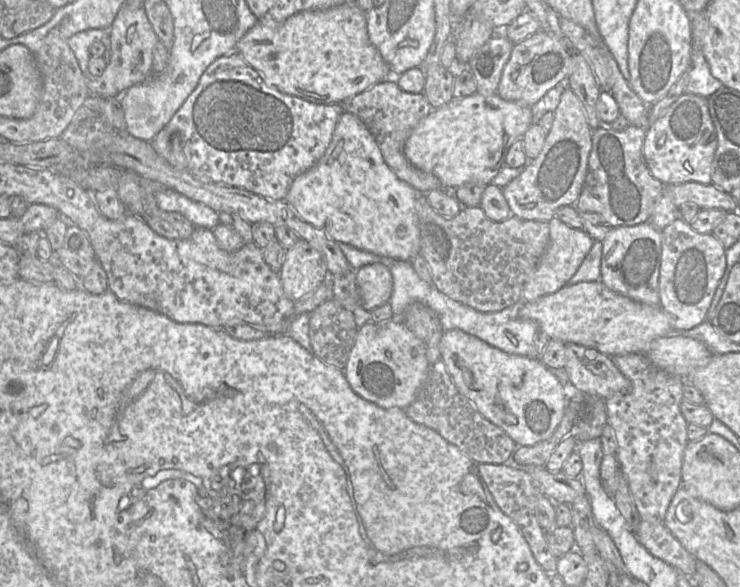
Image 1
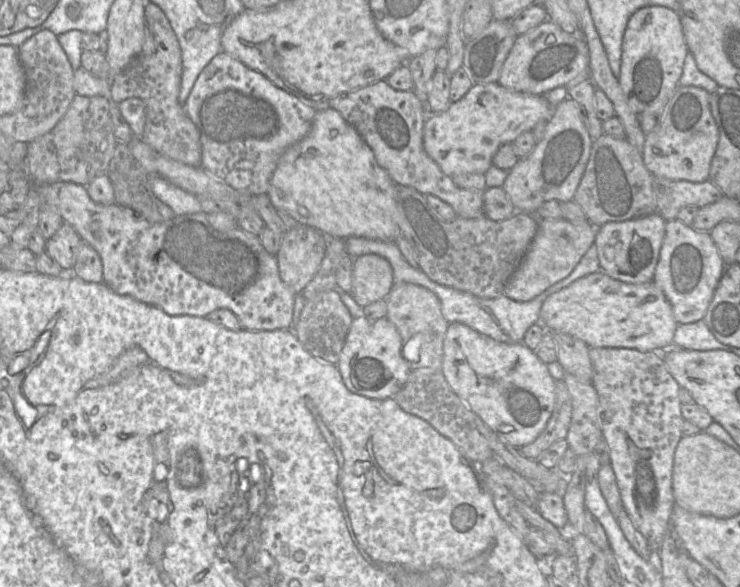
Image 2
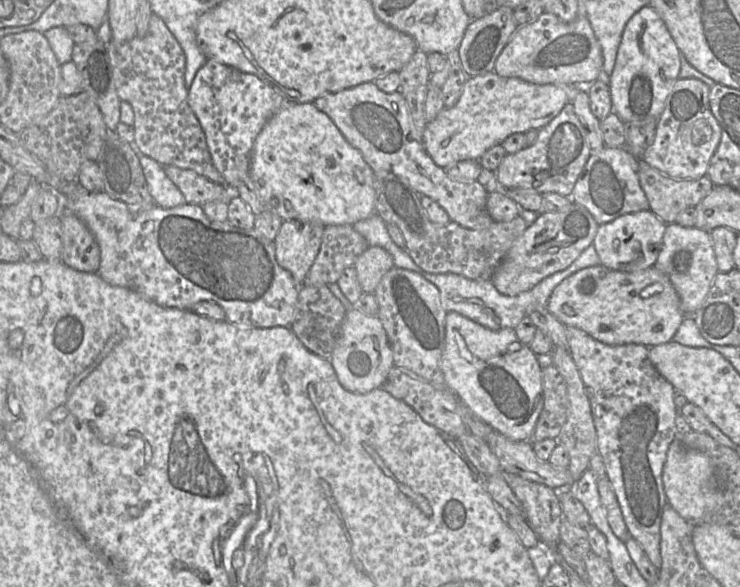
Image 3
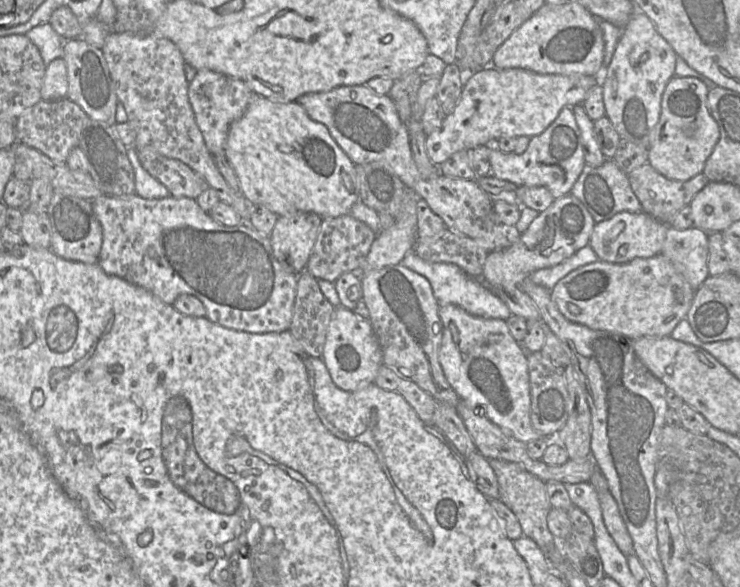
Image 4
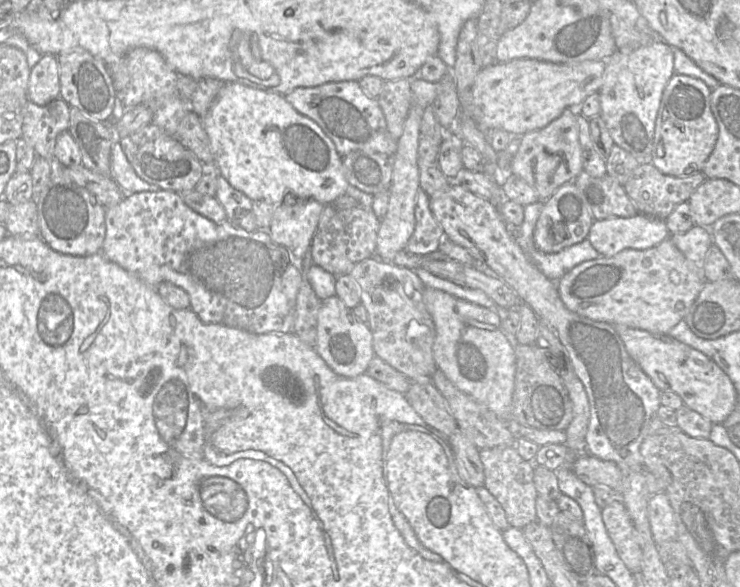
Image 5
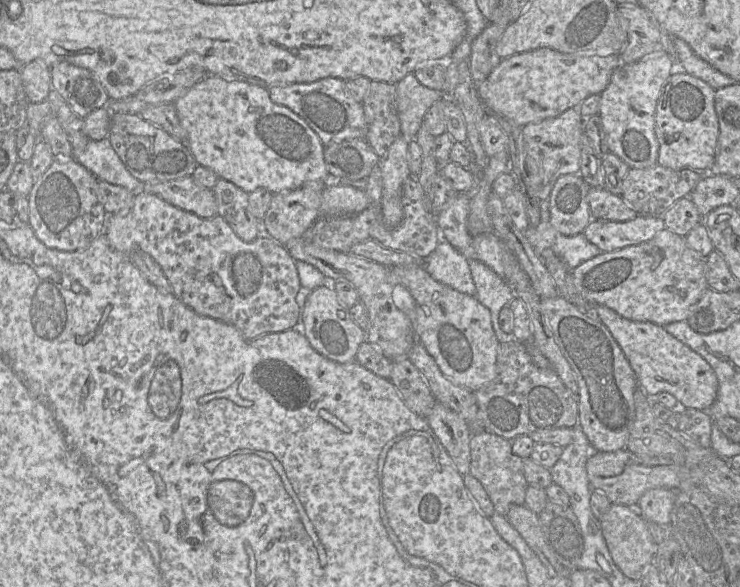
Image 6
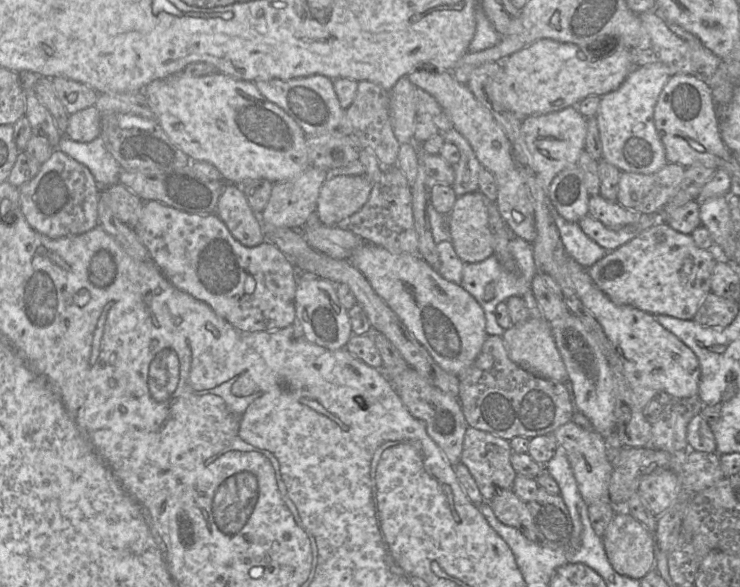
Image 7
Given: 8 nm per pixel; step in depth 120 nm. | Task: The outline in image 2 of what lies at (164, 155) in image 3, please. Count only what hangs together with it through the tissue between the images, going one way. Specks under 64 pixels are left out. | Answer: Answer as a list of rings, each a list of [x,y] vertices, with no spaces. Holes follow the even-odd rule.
[[[146,2],[145,17],[154,35],[155,52],[151,55],[141,54],[115,77],[111,88],[111,102],[121,103],[128,98],[141,99],[146,106],[146,123],[141,139],[165,157],[192,167],[200,167],[200,134],[178,100],[182,73],[178,39],[158,5]]]

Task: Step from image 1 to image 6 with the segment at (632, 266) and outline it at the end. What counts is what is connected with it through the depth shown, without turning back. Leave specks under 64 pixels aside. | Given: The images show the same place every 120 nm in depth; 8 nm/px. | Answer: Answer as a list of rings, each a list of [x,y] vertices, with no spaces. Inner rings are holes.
[[[637,214],[634,219],[623,222],[592,219],[583,233],[602,252],[613,252],[650,240],[664,228],[662,217]]]

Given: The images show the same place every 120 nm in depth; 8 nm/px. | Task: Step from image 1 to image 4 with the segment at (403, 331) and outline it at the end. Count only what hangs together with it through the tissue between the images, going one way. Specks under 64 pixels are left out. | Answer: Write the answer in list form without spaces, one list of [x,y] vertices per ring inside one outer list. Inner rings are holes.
[[[342,305],[336,306],[328,326],[322,359],[335,385],[345,391],[356,391],[375,383],[382,364],[382,350],[370,321]]]

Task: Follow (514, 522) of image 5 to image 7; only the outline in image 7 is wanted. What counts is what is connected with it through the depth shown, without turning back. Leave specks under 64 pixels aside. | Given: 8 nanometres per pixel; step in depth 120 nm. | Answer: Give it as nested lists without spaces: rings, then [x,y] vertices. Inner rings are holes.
[[[468,426],[464,435],[461,462],[474,478],[484,501],[490,502],[499,491],[511,490],[513,487],[517,474],[511,464],[512,454],[508,440]]]

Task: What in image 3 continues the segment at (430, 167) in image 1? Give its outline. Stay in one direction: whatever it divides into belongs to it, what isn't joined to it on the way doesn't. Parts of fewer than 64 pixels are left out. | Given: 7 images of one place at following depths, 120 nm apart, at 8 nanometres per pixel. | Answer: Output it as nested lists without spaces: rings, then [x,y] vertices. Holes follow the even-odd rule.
[[[495,71],[475,76],[467,80],[455,106],[445,107],[433,121],[426,124],[422,143],[432,160],[442,168],[462,160],[479,160],[485,151],[501,144],[508,136],[544,127],[561,112],[567,102],[574,100],[576,93],[575,86],[533,84],[519,78],[501,77]]]

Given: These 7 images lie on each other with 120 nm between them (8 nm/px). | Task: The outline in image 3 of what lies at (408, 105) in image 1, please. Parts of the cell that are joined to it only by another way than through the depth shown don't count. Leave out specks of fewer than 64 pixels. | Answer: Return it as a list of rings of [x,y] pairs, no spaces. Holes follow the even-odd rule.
[[[372,81],[336,93],[320,96],[313,104],[329,116],[349,144],[361,152],[364,160],[375,173],[387,171],[396,175],[419,194],[428,196],[436,201],[447,212],[450,220],[462,227],[482,230],[492,224],[493,219],[486,207],[487,189],[478,180],[464,181],[451,179],[447,172],[432,160],[423,143],[411,138],[408,107],[405,98],[400,92],[383,92]]]

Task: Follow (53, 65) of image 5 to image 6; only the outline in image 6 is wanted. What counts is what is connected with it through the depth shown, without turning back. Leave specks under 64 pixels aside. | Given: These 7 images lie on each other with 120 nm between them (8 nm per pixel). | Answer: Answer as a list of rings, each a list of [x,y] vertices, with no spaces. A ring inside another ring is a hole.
[[[35,60],[24,65],[20,75],[29,103],[37,104],[47,100],[52,89],[49,66],[40,60]]]

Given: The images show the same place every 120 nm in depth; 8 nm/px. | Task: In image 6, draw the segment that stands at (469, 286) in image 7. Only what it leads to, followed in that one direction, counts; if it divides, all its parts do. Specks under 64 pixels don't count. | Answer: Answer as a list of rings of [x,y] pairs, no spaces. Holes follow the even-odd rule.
[[[469,260],[471,276],[476,286],[475,297],[489,309],[492,327],[499,342],[514,339],[512,334],[504,332],[498,321],[499,313],[516,297],[513,289],[495,271],[477,260]]]

